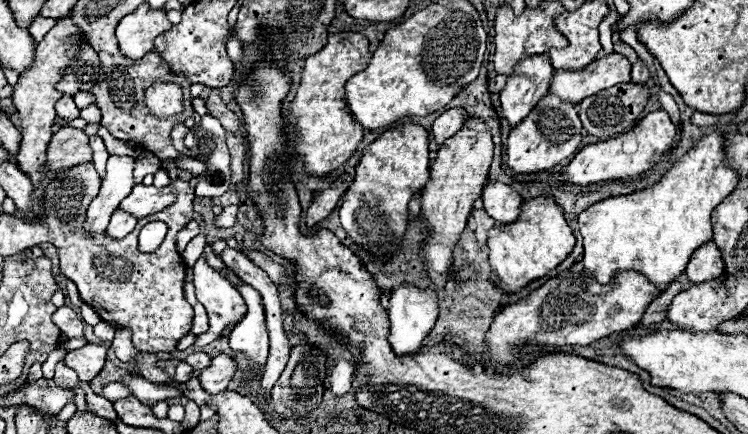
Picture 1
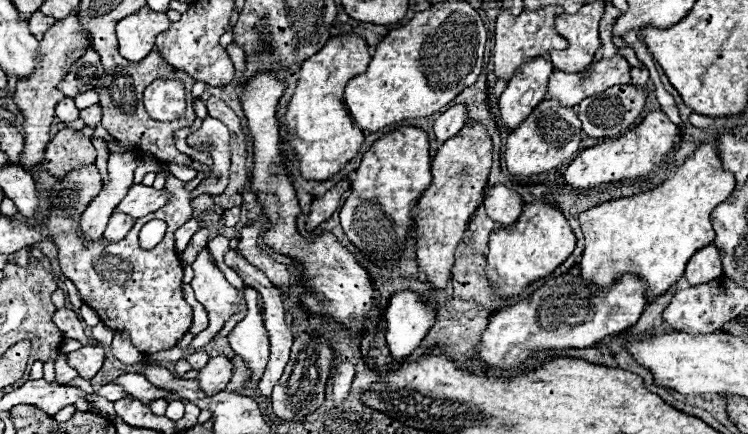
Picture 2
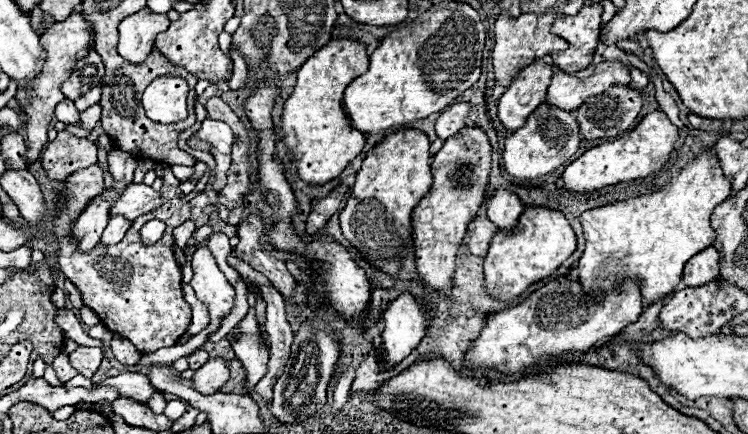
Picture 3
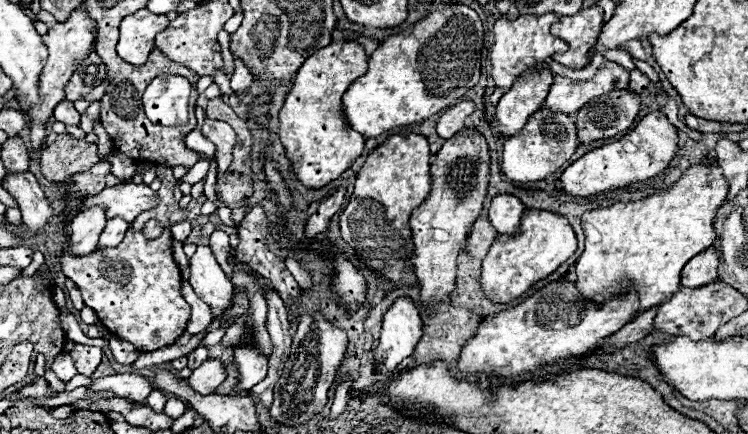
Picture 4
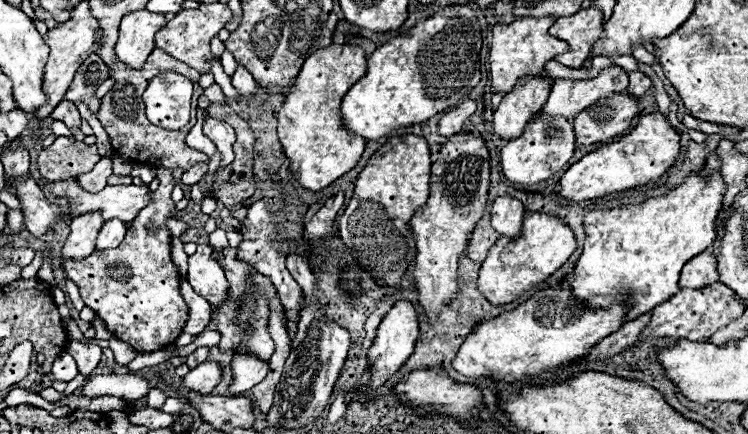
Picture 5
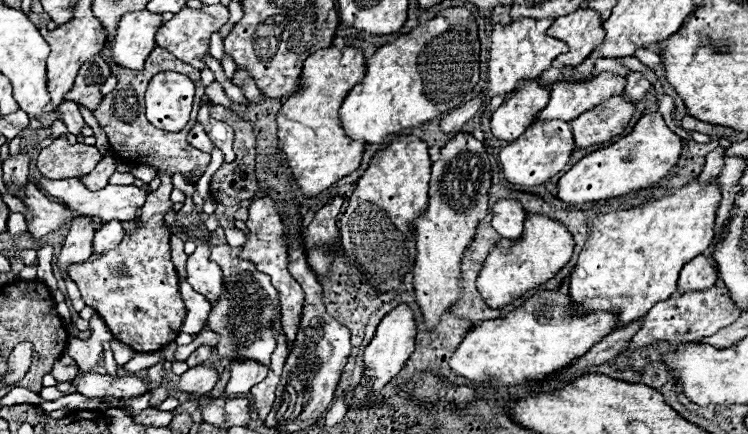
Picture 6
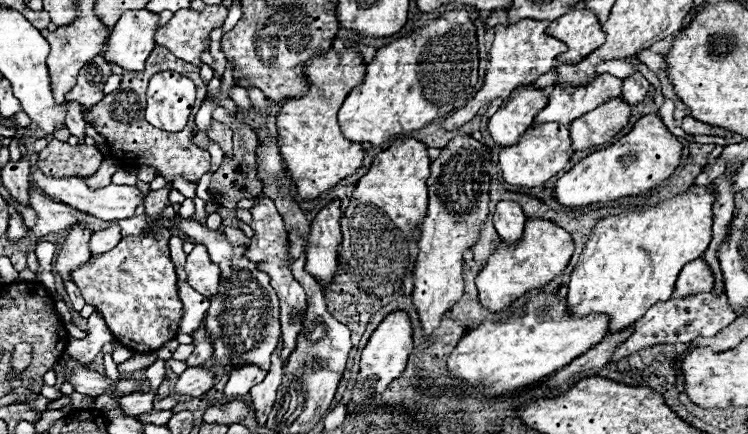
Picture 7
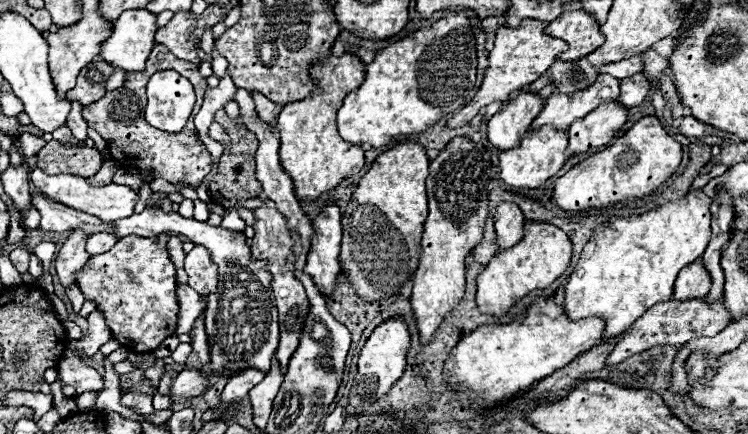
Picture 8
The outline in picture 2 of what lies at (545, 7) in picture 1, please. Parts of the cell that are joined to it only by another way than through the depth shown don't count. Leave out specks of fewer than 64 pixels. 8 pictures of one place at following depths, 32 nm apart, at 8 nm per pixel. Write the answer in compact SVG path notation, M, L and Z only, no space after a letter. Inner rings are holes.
M544 6L540 10L526 10L520 16L512 16L508 8L502 8L498 12L496 24L494 24L494 72L496 76L508 80L514 76L516 68L534 58L544 56L546 50L564 50L568 48L568 42L554 30L554 20L560 14L560 6Z

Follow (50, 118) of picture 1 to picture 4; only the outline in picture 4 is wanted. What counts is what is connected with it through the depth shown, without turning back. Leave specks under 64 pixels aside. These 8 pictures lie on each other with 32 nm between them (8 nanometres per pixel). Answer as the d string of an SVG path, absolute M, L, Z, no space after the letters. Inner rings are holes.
M84 6L76 8L66 22L54 24L44 36L42 36L44 46L48 48L48 62L44 64L44 70L38 78L38 92L40 92L40 104L34 104L26 114L28 114L28 130L30 130L30 146L32 152L38 152L40 146L46 142L46 124L52 118L52 108L64 100L64 86L70 80L70 76L76 70L76 64L84 60L90 52L94 52L96 46L96 24L88 18L88 12Z

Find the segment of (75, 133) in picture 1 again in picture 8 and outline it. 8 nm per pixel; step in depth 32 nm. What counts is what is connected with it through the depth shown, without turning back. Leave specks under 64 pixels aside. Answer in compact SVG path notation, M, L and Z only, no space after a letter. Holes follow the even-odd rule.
M51 140L37 154L36 167L48 175L56 176L60 172L76 174L90 178L102 166L102 156L96 148L88 146L64 146Z

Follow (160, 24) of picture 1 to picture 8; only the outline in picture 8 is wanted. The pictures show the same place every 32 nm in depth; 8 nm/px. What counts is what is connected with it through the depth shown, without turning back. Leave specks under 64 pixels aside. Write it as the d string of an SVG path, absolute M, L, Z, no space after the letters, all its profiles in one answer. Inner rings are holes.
M126 10L116 20L112 36L102 44L100 56L126 72L142 72L154 48L156 14L148 10Z

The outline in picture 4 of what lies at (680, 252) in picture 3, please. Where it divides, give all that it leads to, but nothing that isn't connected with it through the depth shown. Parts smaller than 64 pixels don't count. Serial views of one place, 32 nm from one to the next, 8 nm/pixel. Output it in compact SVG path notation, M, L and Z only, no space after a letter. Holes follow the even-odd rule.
M704 156L660 194L584 212L586 248L576 262L576 286L580 294L596 304L604 304L612 296L622 294L626 286L634 286L640 296L640 312L668 300L680 288L684 264L714 244L712 218L726 196L728 180L716 160Z

